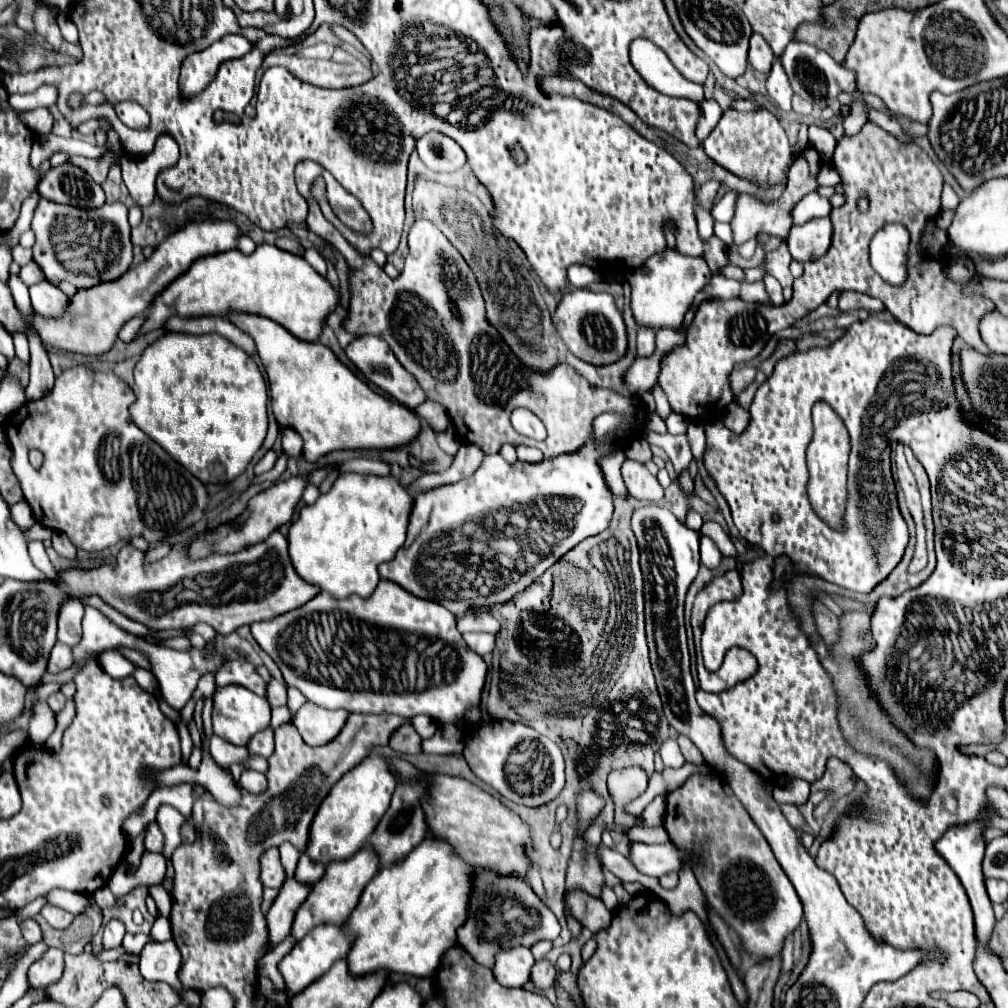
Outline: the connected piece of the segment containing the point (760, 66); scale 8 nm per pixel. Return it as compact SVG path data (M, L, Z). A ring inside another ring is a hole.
M754 33L750 37L750 49L748 49L748 63L758 69L760 73L768 73L774 59L774 51L770 45L766 45L766 39L760 33Z

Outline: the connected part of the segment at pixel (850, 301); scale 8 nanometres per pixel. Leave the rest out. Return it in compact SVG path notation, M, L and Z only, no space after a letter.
M842 291L840 293L840 311L858 311L858 309L866 309L866 311L884 311L882 301L876 301L868 295L856 293L856 291Z

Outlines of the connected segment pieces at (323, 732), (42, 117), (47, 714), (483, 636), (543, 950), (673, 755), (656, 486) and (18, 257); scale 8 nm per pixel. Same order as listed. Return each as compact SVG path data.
M306 703L298 709L292 723L298 727L302 739L308 745L316 747L316 745L326 745L328 741L332 741L344 727L346 717L348 717L348 711L344 709L330 711L320 705Z
M34 109L20 115L20 121L26 123L36 135L48 135L52 129L52 115L48 109Z
M38 703L34 707L34 717L30 721L30 739L36 743L44 743L48 739L48 735L54 731L56 727L56 715L50 711L50 707L46 703Z
M466 633L464 641L468 643L470 649L474 649L478 655L486 655L494 649L496 645L496 635L490 633Z
M542 940L534 944L530 950L535 958L535 960L540 960L544 958L548 952L552 949L553 943L551 941Z
M668 739L668 741L664 741L660 745L660 757L662 757L662 761L664 761L666 767L678 769L678 767L684 765L684 755L682 755L676 739Z
M626 459L622 465L622 479L628 489L628 495L642 501L660 501L664 497L664 489L656 475L652 475L644 463Z
M17 245L12 249L12 257L22 267L33 259L32 249L26 249L21 245Z

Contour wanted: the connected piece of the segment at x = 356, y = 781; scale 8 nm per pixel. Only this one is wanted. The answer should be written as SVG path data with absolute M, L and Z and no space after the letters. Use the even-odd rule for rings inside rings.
M366 757L360 765L350 769L326 795L322 805L318 807L310 831L308 831L308 843L304 853L318 861L318 863L332 863L332 861L344 861L350 859L358 849L364 847L370 833L382 819L382 813L386 813L390 805L390 797L396 789L394 775L388 771L382 757Z

